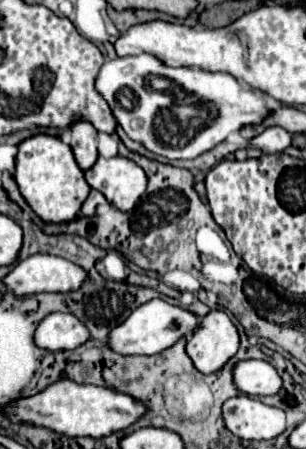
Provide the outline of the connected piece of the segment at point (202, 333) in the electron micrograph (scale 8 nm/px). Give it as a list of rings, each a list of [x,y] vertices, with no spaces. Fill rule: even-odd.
[[[210,310],[186,344],[186,352],[202,374],[222,370],[224,364],[236,356],[240,336],[236,324],[224,310]]]

